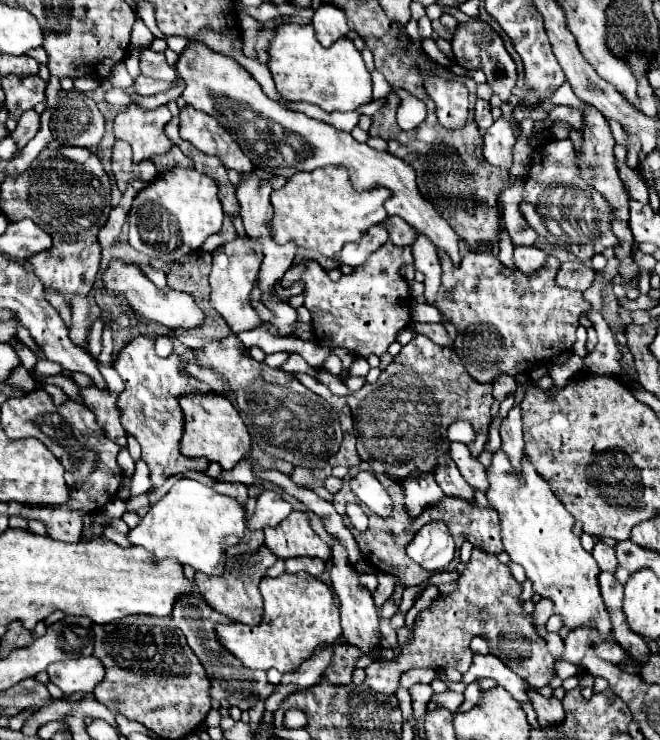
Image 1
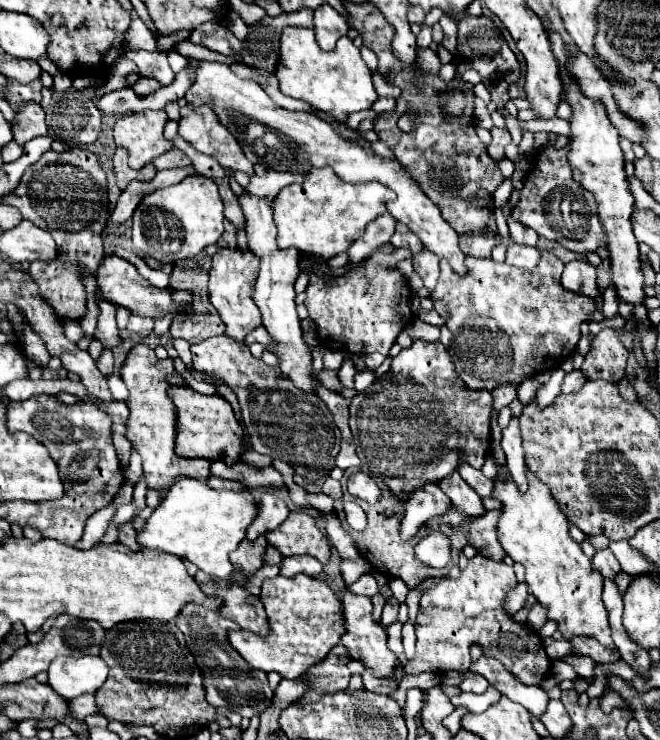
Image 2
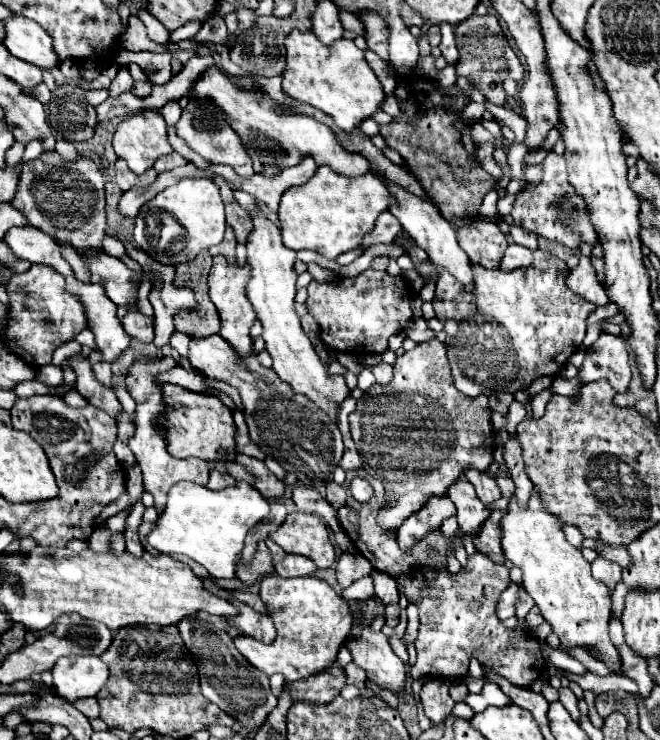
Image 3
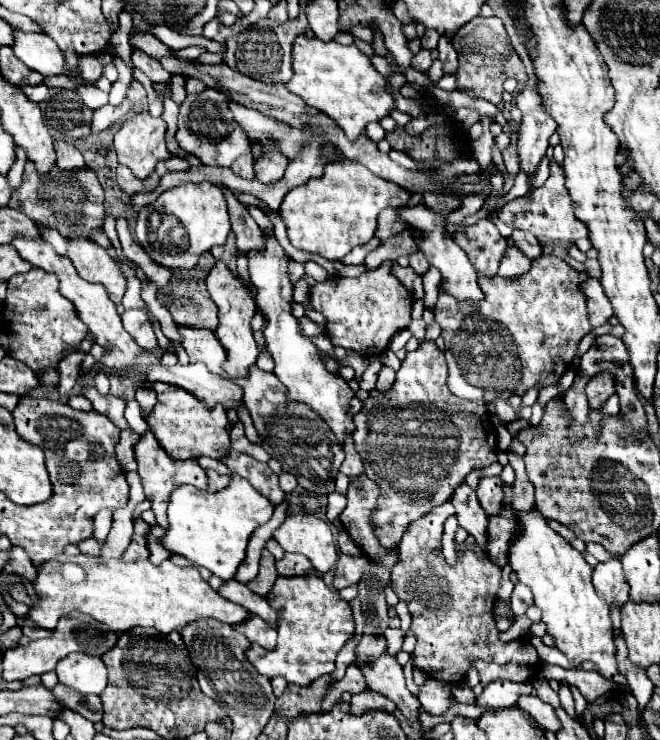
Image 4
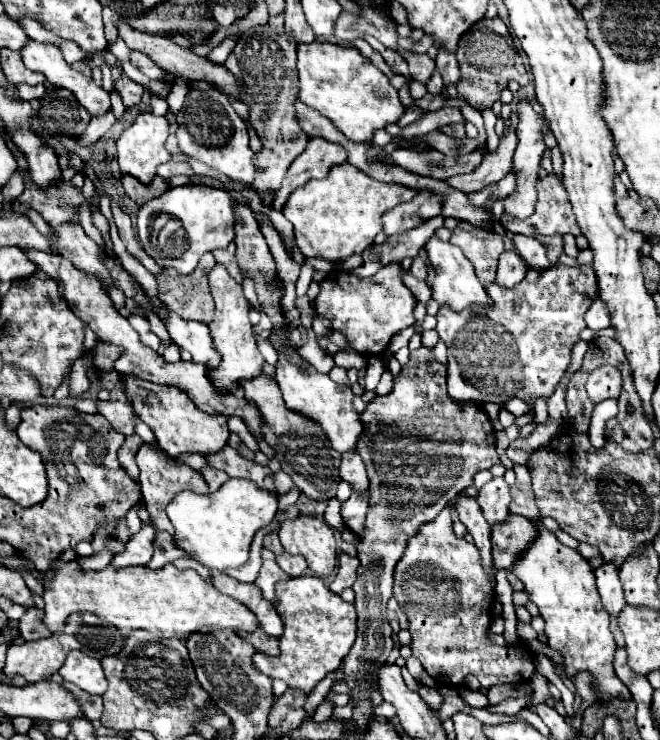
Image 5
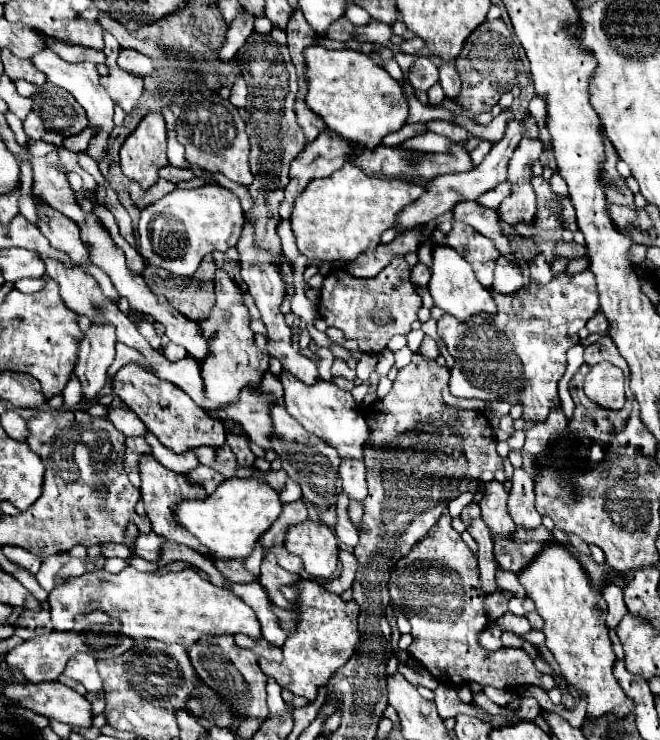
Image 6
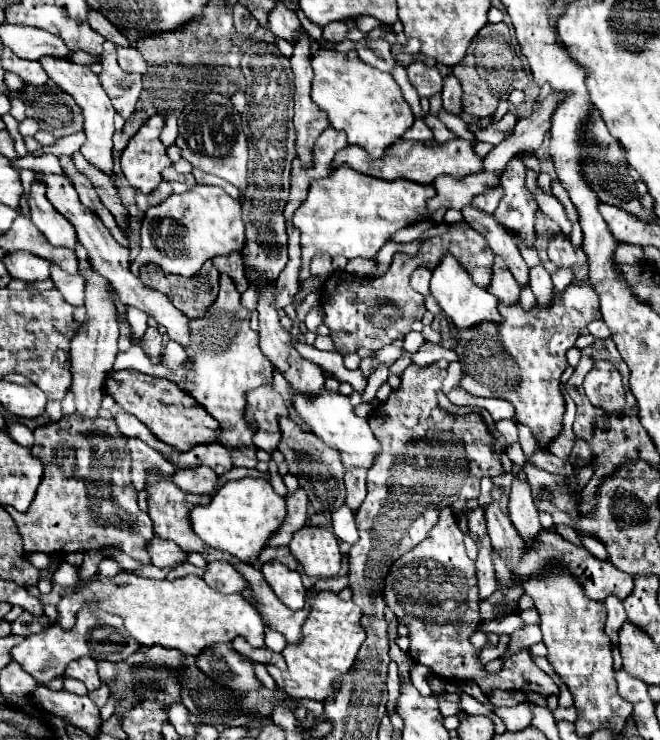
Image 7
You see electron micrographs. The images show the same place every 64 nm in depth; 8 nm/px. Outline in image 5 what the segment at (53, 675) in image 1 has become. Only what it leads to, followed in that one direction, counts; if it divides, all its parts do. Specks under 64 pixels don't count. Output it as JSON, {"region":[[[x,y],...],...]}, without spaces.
{"region":[[[72,650],[58,674],[88,694],[104,694],[108,686],[100,660],[84,654],[82,650]]]}

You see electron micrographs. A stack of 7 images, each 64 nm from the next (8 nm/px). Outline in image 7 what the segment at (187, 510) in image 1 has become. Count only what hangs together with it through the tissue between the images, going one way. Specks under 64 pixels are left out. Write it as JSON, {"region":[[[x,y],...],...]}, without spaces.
{"region":[[[240,478],[228,480],[206,506],[194,506],[188,512],[194,534],[208,546],[228,552],[242,562],[256,560],[266,540],[278,530],[286,516],[286,500],[274,492],[268,480]]]}

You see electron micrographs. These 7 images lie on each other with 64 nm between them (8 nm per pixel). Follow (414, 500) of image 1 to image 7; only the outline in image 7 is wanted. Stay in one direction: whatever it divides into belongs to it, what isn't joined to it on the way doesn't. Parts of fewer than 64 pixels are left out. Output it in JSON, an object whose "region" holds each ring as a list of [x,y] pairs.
{"region":[[[444,508],[440,512],[438,524],[430,532],[430,538],[400,556],[386,576],[384,598],[398,620],[404,622],[410,630],[410,658],[430,668],[438,678],[444,678],[444,682],[476,682],[484,694],[488,694],[488,690],[492,688],[532,690],[542,696],[558,694],[558,686],[532,662],[526,650],[514,654],[506,652],[502,656],[502,670],[498,672],[488,672],[480,662],[480,654],[470,642],[470,636],[480,624],[476,568],[466,554],[462,538],[464,534],[456,526],[454,512],[450,508]]]}

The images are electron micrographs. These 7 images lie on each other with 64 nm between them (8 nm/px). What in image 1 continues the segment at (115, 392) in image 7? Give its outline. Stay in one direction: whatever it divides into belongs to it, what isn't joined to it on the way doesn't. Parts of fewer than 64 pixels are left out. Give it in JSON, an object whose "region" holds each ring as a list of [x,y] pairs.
{"region":[[[190,394],[180,398],[180,408],[184,412],[184,436],[180,442],[180,450],[184,456],[196,458],[204,456],[210,462],[218,462],[222,470],[232,470],[242,458],[246,458],[252,450],[250,432],[240,418],[236,406],[220,394]]]}

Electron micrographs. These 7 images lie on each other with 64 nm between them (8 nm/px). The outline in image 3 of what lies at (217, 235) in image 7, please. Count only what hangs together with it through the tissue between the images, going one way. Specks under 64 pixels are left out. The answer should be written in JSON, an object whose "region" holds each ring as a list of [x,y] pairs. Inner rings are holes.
{"region":[[[188,178],[168,186],[140,208],[134,226],[134,242],[158,262],[180,264],[194,260],[200,250],[220,244],[224,228],[224,204],[216,184],[210,178]],[[156,228],[160,228],[160,236],[156,236]]]}

